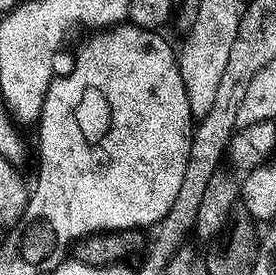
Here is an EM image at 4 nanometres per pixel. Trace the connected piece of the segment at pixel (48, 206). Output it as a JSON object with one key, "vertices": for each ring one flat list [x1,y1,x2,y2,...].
{"vertices":[[120,23,96,32,92,41,87,42,75,61,75,69,68,71,64,77,56,76,43,100,43,109,39,113,39,178,30,190,27,199,27,210,19,221,31,221,31,213,39,215,39,221,45,223,47,229,55,229,55,237,71,237,65,243,65,252,70,254,73,246,97,233,105,233,116,229,137,229,156,225,173,207,173,199,177,199,177,191,181,191,181,179,185,179,185,163,189,159,193,118,189,111,189,99,185,91,185,83,181,79,179,59,176,50,171,50,169,42,163,38,162,32,153,29,142,29,130,23]]}

